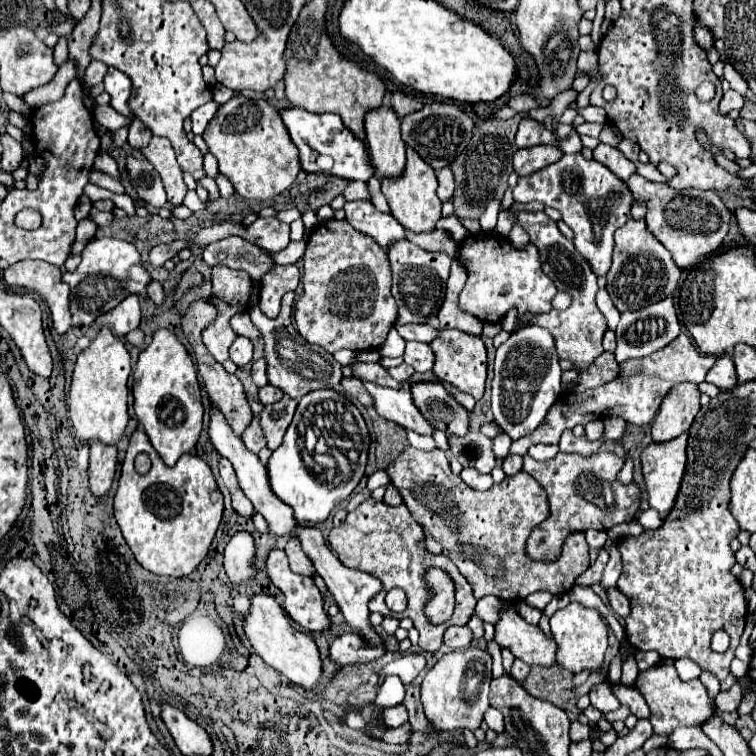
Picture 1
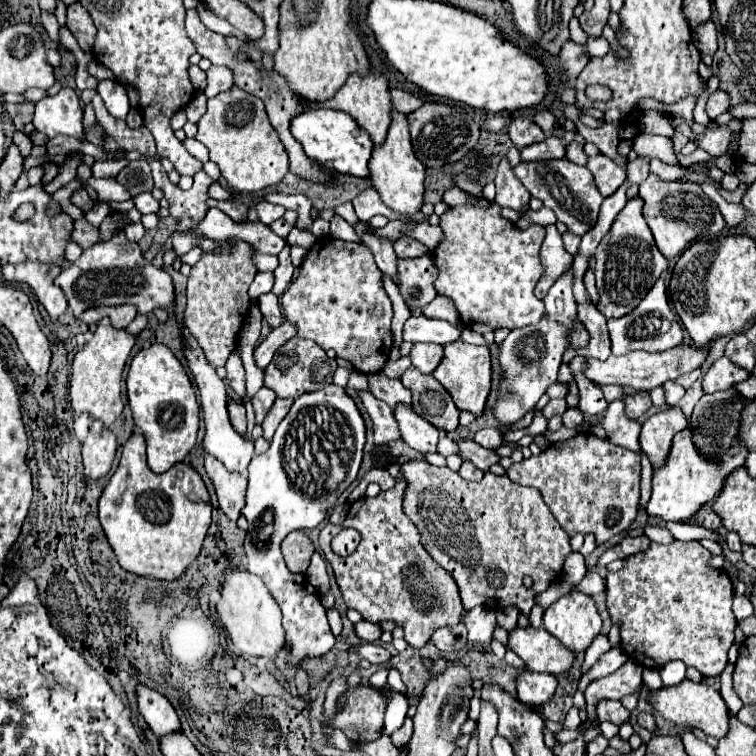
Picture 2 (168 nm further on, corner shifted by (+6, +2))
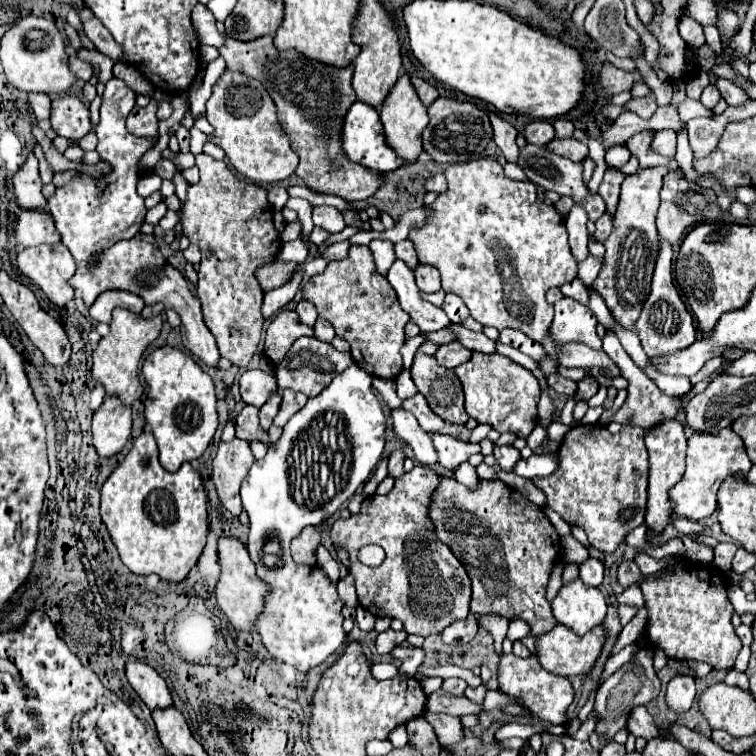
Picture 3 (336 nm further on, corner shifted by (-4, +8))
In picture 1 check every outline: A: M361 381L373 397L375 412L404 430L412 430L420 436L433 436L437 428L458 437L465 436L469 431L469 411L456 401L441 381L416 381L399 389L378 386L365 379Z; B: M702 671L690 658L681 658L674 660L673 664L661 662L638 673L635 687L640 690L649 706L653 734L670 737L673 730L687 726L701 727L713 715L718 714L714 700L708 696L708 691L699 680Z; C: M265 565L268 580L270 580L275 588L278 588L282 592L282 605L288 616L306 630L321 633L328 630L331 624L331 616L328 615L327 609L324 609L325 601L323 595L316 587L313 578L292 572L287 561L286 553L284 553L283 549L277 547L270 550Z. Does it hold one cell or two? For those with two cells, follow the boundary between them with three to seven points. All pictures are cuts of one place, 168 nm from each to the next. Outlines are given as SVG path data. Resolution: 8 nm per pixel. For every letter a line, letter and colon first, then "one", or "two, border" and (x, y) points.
A: two, border (408, 386), (413, 403), (421, 415), (435, 428)
B: two, border (673, 664), (676, 673), (682, 679), (698, 679)
C: one

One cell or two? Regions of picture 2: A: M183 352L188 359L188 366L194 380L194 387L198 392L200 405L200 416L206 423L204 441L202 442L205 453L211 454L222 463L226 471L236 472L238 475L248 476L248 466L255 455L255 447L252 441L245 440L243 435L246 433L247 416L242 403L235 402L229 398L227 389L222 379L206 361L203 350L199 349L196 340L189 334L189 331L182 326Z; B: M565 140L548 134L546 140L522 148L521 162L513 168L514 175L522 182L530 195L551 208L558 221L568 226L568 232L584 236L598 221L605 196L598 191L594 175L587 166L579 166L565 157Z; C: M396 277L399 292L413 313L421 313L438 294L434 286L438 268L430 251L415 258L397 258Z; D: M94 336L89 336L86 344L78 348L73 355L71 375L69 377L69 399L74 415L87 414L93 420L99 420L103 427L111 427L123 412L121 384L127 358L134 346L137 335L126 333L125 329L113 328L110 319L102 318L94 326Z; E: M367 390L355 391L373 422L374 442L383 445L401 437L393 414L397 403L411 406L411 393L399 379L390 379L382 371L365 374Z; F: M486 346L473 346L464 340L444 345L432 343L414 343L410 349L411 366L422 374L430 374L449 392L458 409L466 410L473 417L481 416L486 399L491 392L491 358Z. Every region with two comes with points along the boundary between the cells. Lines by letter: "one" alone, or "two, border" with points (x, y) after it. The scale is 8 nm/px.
A: two, border (229, 398), (226, 401), (229, 422), (242, 435)
B: two, border (564, 157), (540, 161), (521, 161)
C: one
D: one
E: two, border (366, 390), (369, 390), (392, 407)
F: two, border (443, 345), (442, 357), (431, 372), (432, 374)

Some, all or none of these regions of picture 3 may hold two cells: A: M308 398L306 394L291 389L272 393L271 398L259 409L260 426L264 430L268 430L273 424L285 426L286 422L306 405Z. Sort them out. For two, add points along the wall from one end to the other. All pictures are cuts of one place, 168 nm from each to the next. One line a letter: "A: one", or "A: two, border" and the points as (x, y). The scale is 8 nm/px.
A: two, border (280, 392), (279, 407), (273, 417), (273, 423)

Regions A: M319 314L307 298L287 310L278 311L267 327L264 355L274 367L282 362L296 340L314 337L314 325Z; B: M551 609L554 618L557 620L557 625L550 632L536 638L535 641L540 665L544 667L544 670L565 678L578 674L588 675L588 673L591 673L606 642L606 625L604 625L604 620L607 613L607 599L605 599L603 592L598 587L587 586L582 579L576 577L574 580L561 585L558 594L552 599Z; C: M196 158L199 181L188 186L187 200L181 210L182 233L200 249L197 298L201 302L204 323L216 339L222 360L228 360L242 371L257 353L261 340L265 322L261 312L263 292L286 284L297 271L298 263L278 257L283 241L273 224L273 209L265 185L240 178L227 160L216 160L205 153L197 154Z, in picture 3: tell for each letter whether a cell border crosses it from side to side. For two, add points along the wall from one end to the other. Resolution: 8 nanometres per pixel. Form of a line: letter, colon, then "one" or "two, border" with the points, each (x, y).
A: two, border (293, 306), (298, 317), (304, 323), (313, 326)
B: two, border (557, 623), (559, 622), (573, 629), (578, 634), (583, 634), (594, 625), (603, 623)
C: two, border (277, 257), (260, 265), (254, 271), (255, 279), (263, 291)

